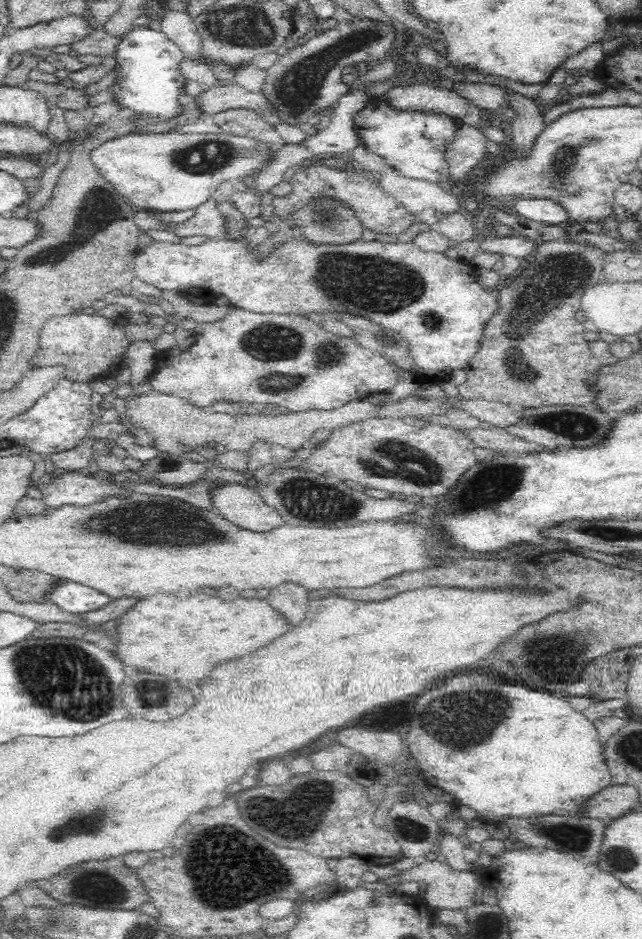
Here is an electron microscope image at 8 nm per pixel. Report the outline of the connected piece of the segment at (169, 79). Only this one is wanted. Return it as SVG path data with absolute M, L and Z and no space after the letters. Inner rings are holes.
M136 26L128 37L118 44L115 52L117 66L117 82L111 88L116 93L115 102L120 105L120 114L132 117L176 117L186 80L178 71L178 64L185 57L180 48L169 40L164 32L156 32L147 26ZM121 106L125 106L124 109Z

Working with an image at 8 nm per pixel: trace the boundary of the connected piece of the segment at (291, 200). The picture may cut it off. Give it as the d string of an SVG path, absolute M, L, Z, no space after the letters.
M319 161L310 162L292 175L290 183L293 189L287 195L275 197L272 201L273 212L282 222L286 221L285 215L289 211L296 210L298 206L304 206L304 202L308 202L308 198L318 194L328 194L335 196L335 198L343 199L349 206L354 207L356 214L362 219L365 228L375 233L400 234L400 232L404 232L412 222L416 222L418 219L418 217L410 215L404 205L380 188L380 185L376 184L371 175L355 167L342 172L338 169L327 168Z

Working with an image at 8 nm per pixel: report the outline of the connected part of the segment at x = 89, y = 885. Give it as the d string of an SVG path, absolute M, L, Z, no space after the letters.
M123 857L105 861L84 862L72 866L72 870L60 872L44 880L37 880L37 886L52 898L64 904L80 904L88 908L108 908L110 910L139 910L144 902L151 902L151 896L135 869L124 864Z

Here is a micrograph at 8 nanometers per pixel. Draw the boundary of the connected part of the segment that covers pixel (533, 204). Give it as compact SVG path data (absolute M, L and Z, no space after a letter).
M523 197L512 205L525 219L546 225L557 225L569 218L567 210L555 199Z

